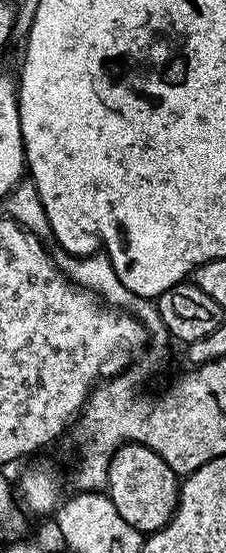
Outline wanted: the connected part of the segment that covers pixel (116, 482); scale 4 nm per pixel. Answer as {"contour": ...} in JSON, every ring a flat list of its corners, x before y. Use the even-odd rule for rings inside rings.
{"contour":[[122,444,115,450,107,470,107,495,115,504,119,516,142,534,157,532,173,516,177,509,179,477,176,472,151,450,142,444]]}

